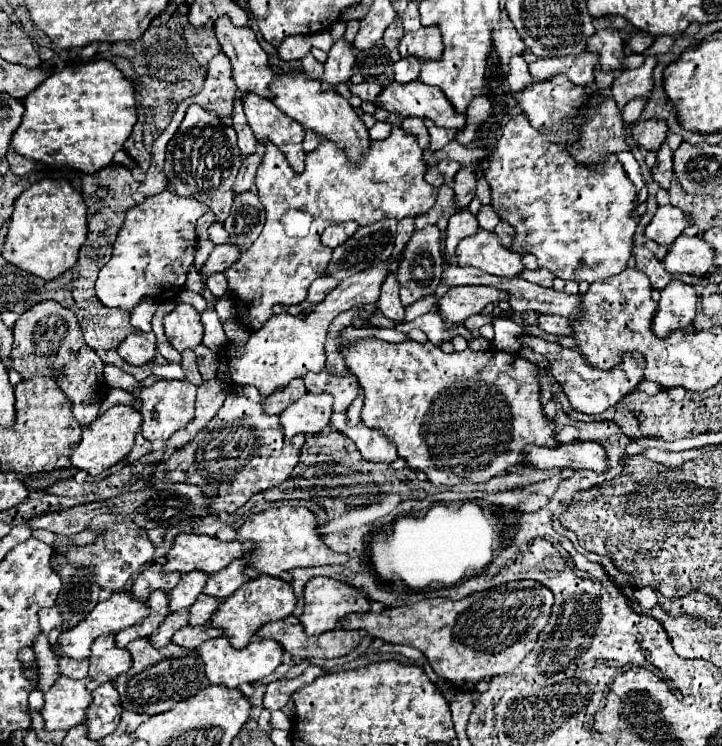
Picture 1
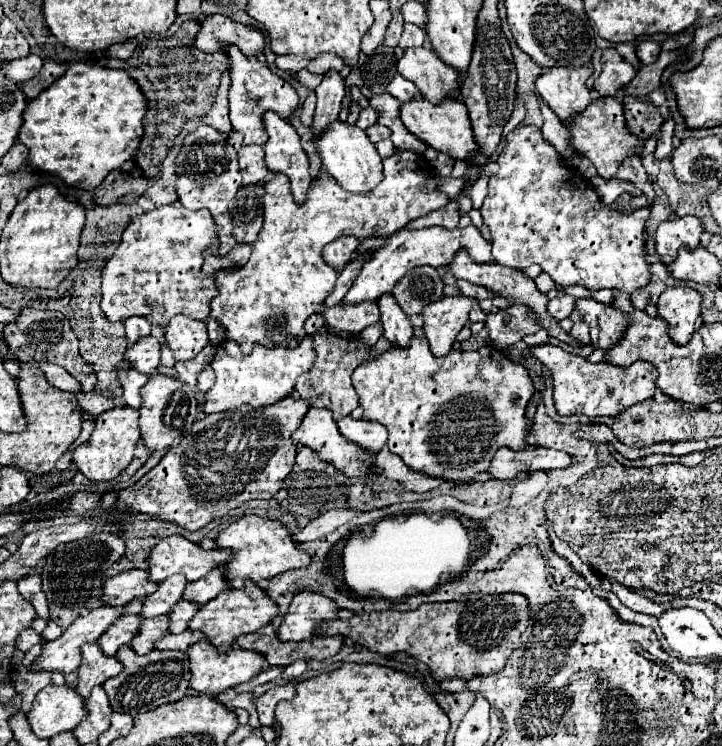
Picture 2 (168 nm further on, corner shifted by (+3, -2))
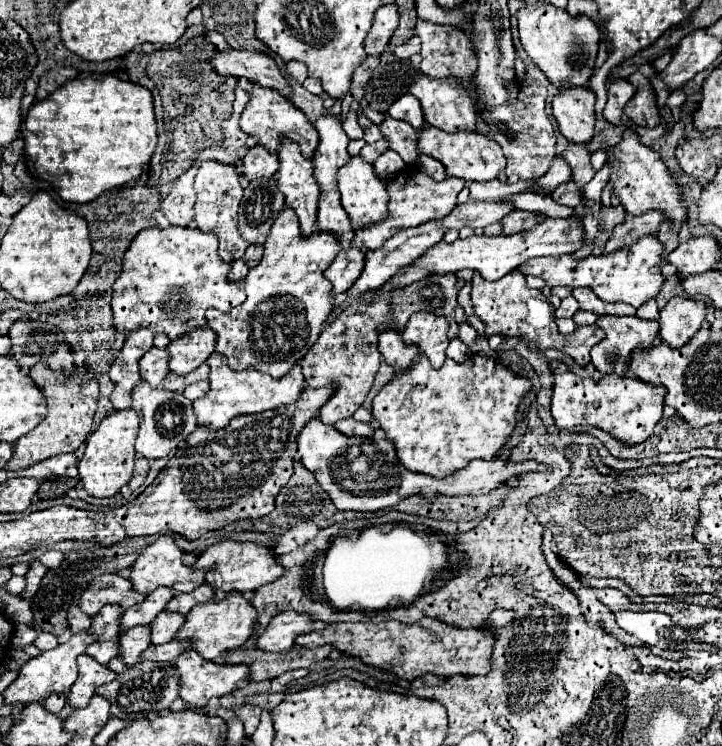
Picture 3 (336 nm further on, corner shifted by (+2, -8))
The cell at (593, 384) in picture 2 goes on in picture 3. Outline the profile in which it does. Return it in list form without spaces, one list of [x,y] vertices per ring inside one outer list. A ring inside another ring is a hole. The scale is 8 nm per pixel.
[[[561,360],[549,362],[551,374],[555,378],[553,384],[553,400],[551,414],[555,418],[557,428],[573,428],[579,424],[597,426],[619,440],[629,440],[629,444],[639,444],[649,438],[655,424],[663,414],[663,398],[665,388],[641,382],[639,378],[619,376],[619,374],[603,374],[599,382],[593,378],[581,378],[573,374]]]

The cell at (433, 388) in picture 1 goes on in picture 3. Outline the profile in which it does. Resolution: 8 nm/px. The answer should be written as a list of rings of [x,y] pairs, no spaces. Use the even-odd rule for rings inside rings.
[[[475,354],[463,364],[447,358],[439,370],[435,370],[429,360],[421,356],[405,372],[393,374],[393,378],[377,392],[373,398],[373,418],[393,442],[397,458],[405,468],[433,478],[447,478],[475,458],[493,460],[499,454],[517,426],[517,410],[529,390],[531,380],[507,370],[495,356]]]

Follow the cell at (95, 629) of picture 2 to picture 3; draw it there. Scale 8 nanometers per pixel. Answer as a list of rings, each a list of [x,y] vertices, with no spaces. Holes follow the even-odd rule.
[[[81,630],[77,634],[73,634],[65,644],[59,644],[57,648],[53,650],[47,650],[43,652],[41,656],[37,658],[31,658],[19,672],[17,680],[3,692],[3,698],[5,698],[5,704],[13,704],[13,702],[23,702],[23,704],[29,704],[29,702],[41,702],[47,694],[51,692],[67,692],[75,678],[77,678],[77,664],[75,664],[75,658],[79,654],[85,654],[87,646],[93,644],[97,640],[95,634],[87,632],[87,630]]]

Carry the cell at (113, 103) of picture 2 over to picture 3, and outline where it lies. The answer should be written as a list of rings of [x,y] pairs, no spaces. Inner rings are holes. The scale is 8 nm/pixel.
[[[111,74],[101,78],[75,78],[49,94],[45,100],[31,106],[21,134],[25,140],[25,154],[33,160],[35,172],[47,180],[63,200],[85,204],[95,200],[105,190],[125,186],[149,164],[149,158],[157,146],[153,98],[145,86],[119,80]]]

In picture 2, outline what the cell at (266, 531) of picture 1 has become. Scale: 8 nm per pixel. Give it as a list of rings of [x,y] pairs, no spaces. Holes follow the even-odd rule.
[[[242,516],[240,520],[232,522],[230,526],[226,526],[218,538],[216,538],[216,548],[230,548],[232,556],[224,566],[224,574],[226,580],[236,580],[236,578],[248,578],[252,582],[260,582],[260,580],[270,580],[276,574],[282,574],[286,570],[294,570],[294,568],[302,568],[308,564],[308,560],[312,560],[306,552],[298,550],[298,544],[292,542],[288,530],[278,522],[278,520],[266,520],[260,516]]]

